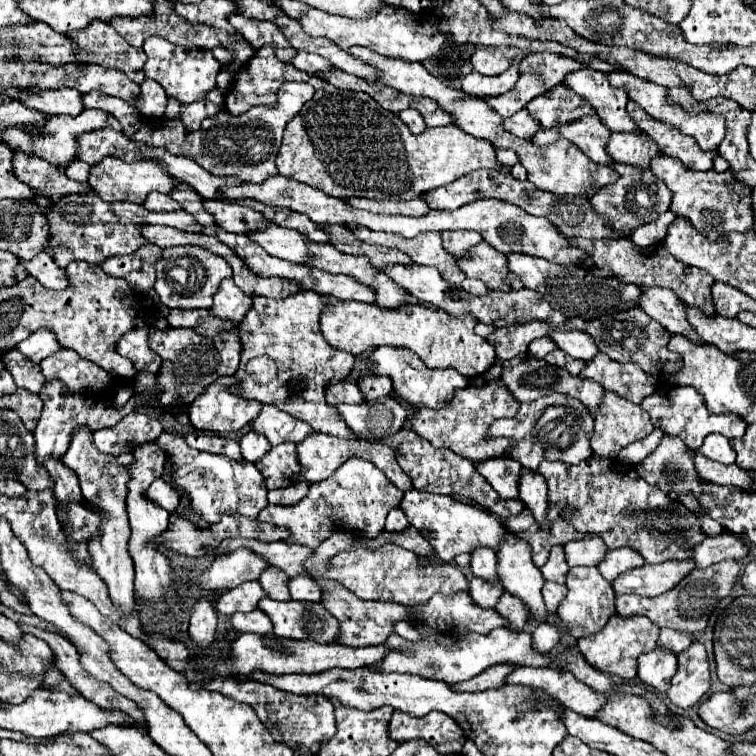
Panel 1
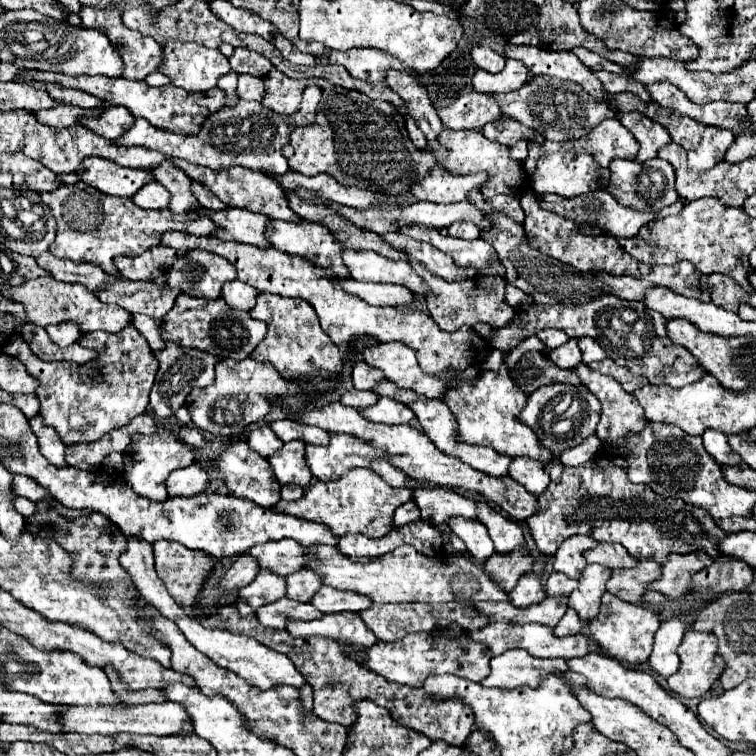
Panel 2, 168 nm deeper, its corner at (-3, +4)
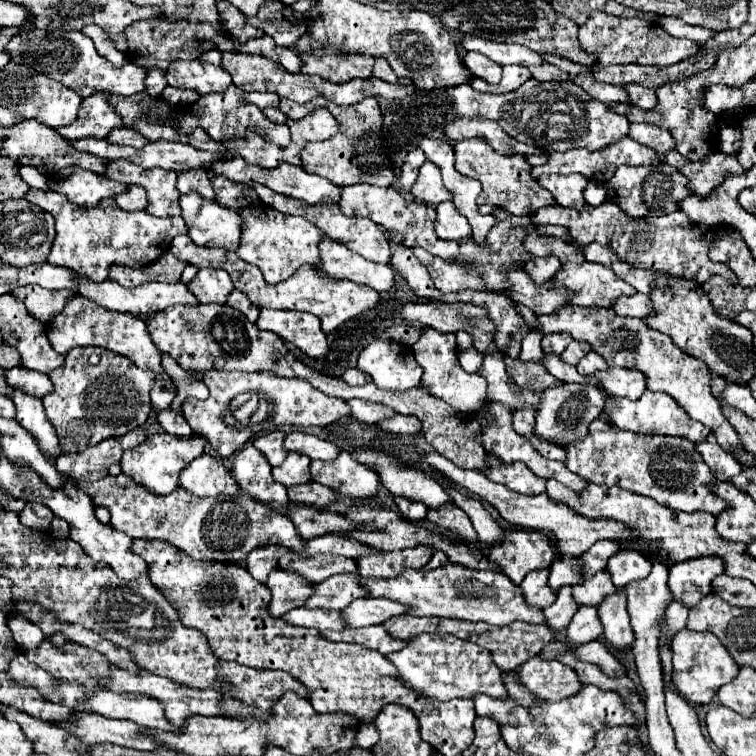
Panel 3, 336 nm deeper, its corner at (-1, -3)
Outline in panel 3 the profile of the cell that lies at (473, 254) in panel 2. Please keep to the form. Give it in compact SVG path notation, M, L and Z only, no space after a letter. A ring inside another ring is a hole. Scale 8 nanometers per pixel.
M354 184L348 188L342 188L342 196L340 196L340 212L344 212L346 216L362 216L362 218L370 218L372 222L380 224L390 240L394 244L402 244L408 248L414 246L422 246L424 250L428 250L434 256L440 256L444 260L456 260L460 254L460 244L458 242L448 242L448 240L440 240L434 234L434 222L432 216L436 216L436 210L420 200L406 200L396 188L388 186L388 188L376 188L370 184Z

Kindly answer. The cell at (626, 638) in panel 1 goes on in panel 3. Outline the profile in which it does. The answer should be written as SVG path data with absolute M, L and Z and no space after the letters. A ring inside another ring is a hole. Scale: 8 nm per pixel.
M616 590L608 598L604 598L604 602L598 606L598 612L604 626L604 638L612 646L626 648L634 642L634 632L624 602L624 590Z

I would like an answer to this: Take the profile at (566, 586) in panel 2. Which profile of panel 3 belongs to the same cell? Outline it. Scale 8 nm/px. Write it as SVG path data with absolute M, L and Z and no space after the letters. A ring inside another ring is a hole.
M562 556L550 566L548 584L554 590L560 590L560 586L564 586L564 584L574 586L582 580L584 578L580 578L580 562L576 562L574 556Z

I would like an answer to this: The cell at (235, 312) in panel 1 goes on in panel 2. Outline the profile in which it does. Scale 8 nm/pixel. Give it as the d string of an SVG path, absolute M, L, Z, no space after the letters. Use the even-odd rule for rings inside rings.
M238 279L224 283L222 287L222 299L234 307L234 309L242 309L242 311L250 311L254 307L254 299L256 299L258 291L246 283L240 283Z

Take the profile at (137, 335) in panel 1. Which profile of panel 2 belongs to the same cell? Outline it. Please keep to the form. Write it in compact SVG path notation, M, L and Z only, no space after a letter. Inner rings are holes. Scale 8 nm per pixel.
M130 323L122 329L122 335L112 335L104 331L94 331L80 337L80 345L94 347L98 351L98 361L88 365L76 365L68 361L42 361L30 349L22 337L10 339L4 353L14 355L26 365L26 371L38 379L36 395L40 399L40 415L46 427L54 427L64 445L70 443L90 443L100 439L112 429L124 427L136 415L144 413L148 407L148 395L154 385L158 371L158 361L146 337Z

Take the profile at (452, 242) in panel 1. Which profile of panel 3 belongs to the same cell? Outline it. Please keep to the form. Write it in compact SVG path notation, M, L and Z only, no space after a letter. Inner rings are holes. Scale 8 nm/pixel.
M452 202L438 204L436 212L438 212L438 216L436 216L436 222L434 222L434 230L436 230L438 238L442 238L442 240L462 240L462 238L472 234L468 220L462 214L458 214L458 210Z

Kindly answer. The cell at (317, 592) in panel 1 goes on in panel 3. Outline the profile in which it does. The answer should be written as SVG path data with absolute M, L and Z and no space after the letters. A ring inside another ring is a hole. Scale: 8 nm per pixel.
M358 598L342 610L342 618L350 628L384 624L392 616L406 614L408 606L392 602L388 598Z

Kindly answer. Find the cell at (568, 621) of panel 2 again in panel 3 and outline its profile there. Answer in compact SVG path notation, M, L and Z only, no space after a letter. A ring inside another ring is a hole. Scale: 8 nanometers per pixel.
M580 606L578 612L574 614L570 626L566 628L566 638L570 644L580 646L584 642L598 640L602 636L602 626L600 626L600 616L596 606Z

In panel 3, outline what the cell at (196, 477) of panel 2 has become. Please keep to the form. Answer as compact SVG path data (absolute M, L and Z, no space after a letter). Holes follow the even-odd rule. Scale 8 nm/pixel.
M202 454L190 462L190 466L180 474L180 488L196 496L236 496L240 492L230 470L210 454Z

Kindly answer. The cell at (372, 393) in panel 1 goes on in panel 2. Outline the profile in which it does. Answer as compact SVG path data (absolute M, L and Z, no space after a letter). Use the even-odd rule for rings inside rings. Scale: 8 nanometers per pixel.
M364 361L356 363L354 365L354 373L352 373L352 383L356 389L368 389L368 391L374 391L374 387L378 383L386 381L386 377L382 375L382 371L378 371L376 367L370 367L366 365Z

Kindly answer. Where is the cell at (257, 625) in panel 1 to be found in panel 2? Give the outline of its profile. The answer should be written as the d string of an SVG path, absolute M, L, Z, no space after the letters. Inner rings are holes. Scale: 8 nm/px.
M286 597L268 603L266 607L258 607L256 609L256 619L264 625L264 627L274 627L274 629L282 629L286 625L286 619L318 619L322 617L322 613L310 605L310 603L298 603L298 601L290 601Z

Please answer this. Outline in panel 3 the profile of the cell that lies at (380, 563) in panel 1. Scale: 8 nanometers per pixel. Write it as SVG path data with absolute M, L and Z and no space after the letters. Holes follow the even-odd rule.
M446 564L436 570L406 570L392 580L362 578L362 586L376 598L390 598L412 606L414 616L442 616L470 622L488 622L494 626L512 624L516 620L528 624L544 624L544 612L526 604L524 592L506 574L470 570L464 566Z

